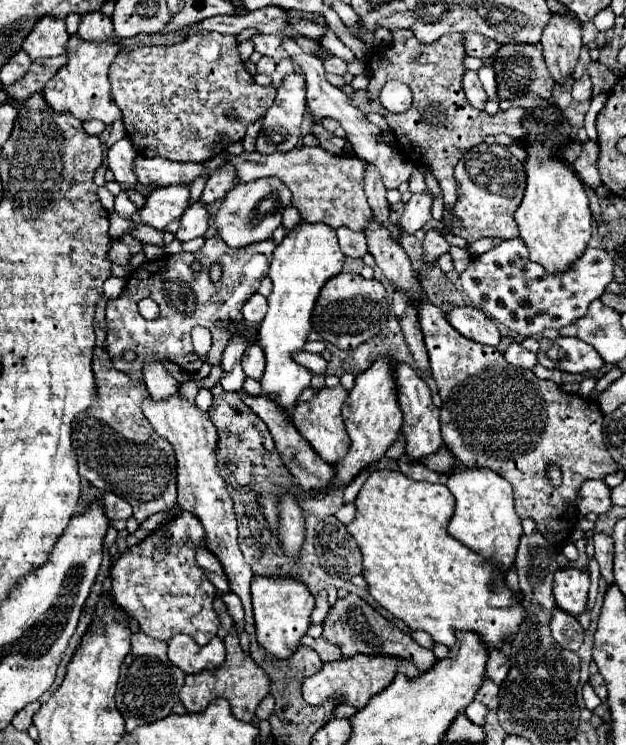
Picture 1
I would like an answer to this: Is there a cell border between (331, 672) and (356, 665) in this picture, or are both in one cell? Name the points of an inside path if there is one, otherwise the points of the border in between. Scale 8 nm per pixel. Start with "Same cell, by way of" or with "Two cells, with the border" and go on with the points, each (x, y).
Same cell, by way of (343, 668)

